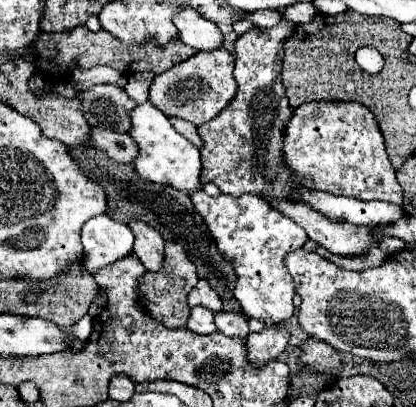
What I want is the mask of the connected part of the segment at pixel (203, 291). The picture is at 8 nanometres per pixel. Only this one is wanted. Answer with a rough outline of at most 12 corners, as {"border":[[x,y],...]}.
{"border":[[201,282],[191,290],[191,308],[203,306],[211,312],[223,310],[221,298]]}

